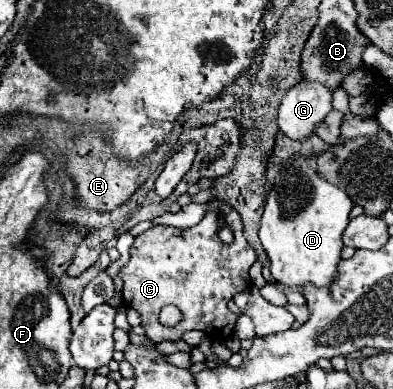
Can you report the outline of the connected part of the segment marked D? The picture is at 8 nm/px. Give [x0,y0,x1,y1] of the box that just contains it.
[260,158,352,290]

